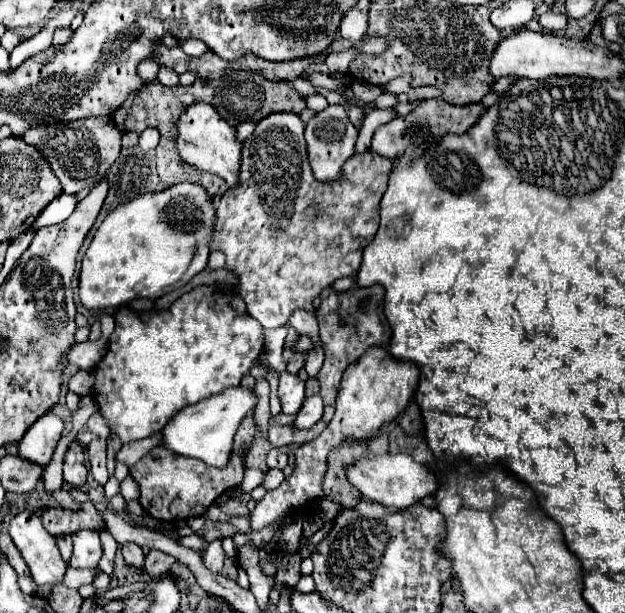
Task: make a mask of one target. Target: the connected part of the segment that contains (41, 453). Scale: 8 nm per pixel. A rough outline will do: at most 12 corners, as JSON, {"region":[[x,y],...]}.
{"region":[[46,412],[18,444],[18,454],[48,466],[64,422]]}

